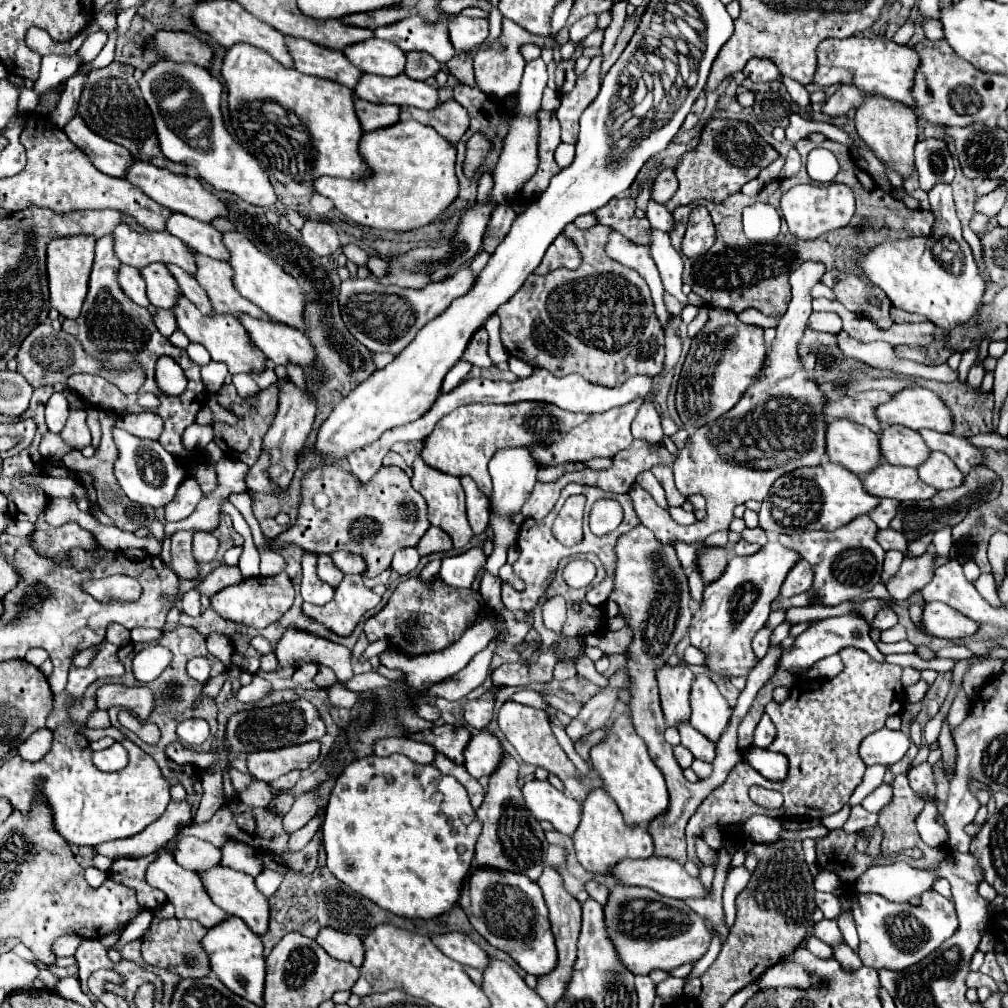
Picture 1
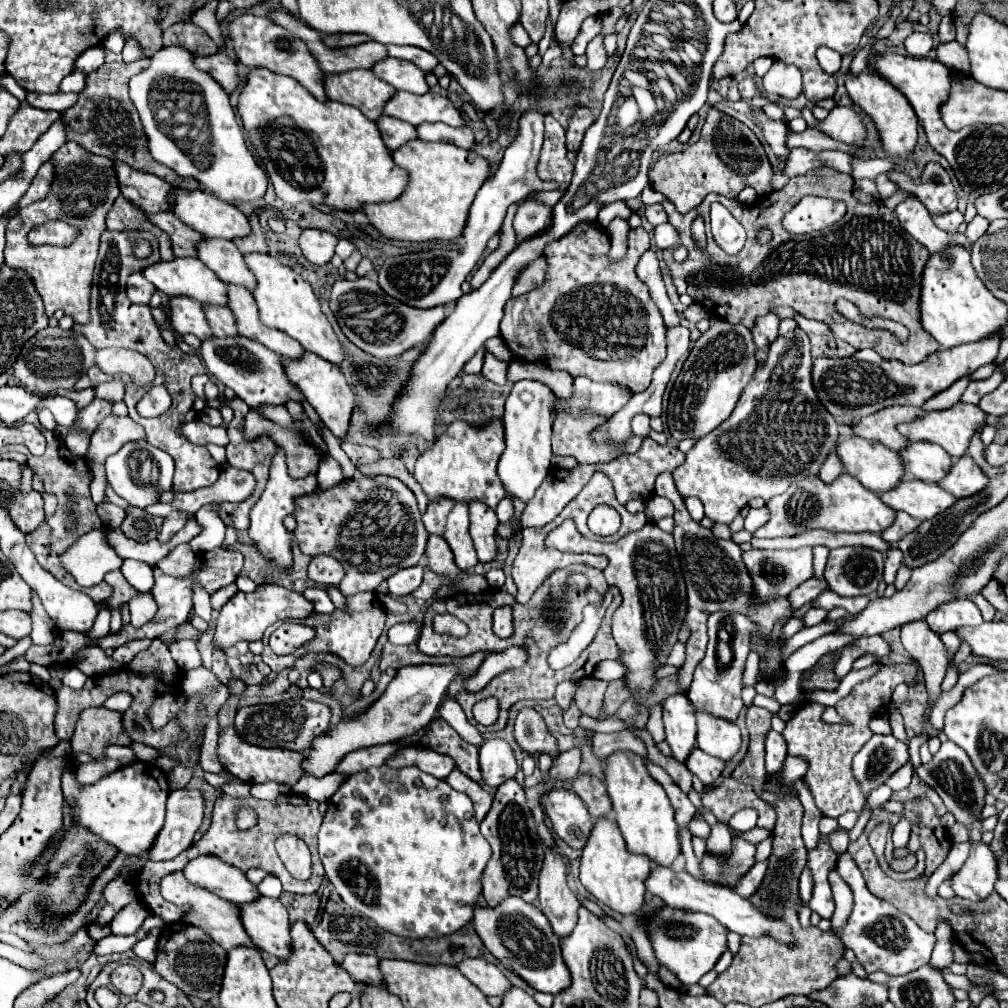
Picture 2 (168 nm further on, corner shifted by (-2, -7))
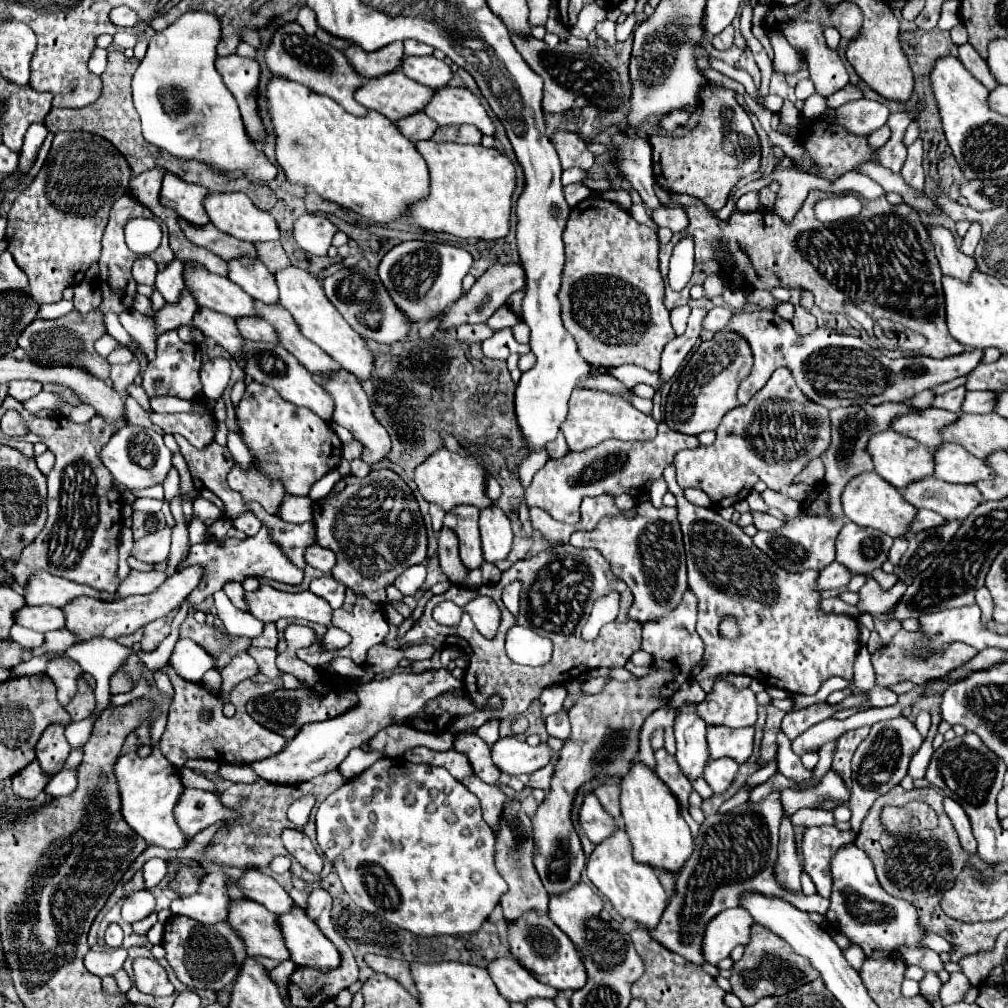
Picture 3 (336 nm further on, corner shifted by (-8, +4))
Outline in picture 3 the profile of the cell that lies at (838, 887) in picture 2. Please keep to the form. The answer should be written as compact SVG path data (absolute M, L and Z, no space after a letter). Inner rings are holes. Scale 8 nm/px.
M896 717L888 721L878 721L872 725L868 737L858 745L854 757L852 757L852 797L848 801L848 807L852 811L852 833L854 837L860 833L862 821L866 817L866 811L870 805L884 793L888 793L894 785L902 781L908 769L910 757L918 751L922 745L922 737L916 731L914 723L910 723L906 717Z

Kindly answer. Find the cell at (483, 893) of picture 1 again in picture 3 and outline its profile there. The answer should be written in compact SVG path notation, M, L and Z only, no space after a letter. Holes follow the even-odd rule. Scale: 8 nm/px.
M524 913L518 921L508 923L508 945L510 953L520 965L524 965L538 981L558 989L558 991L576 991L584 987L586 983L586 971L580 961L578 951L574 949L574 943L550 921L550 917L544 913Z

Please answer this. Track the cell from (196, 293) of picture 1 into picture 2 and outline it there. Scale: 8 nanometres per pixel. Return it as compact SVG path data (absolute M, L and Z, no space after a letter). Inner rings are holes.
M206 306L206 316L210 322L210 328L214 336L224 338L224 336L238 336L236 328L236 318L228 308L210 308Z

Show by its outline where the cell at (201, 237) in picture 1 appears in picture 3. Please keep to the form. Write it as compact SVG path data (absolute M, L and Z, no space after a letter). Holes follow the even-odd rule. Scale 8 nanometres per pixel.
M238 257L228 263L228 279L240 285L250 297L260 299L264 303L278 301L278 287L274 275L266 269L260 259L254 257Z

